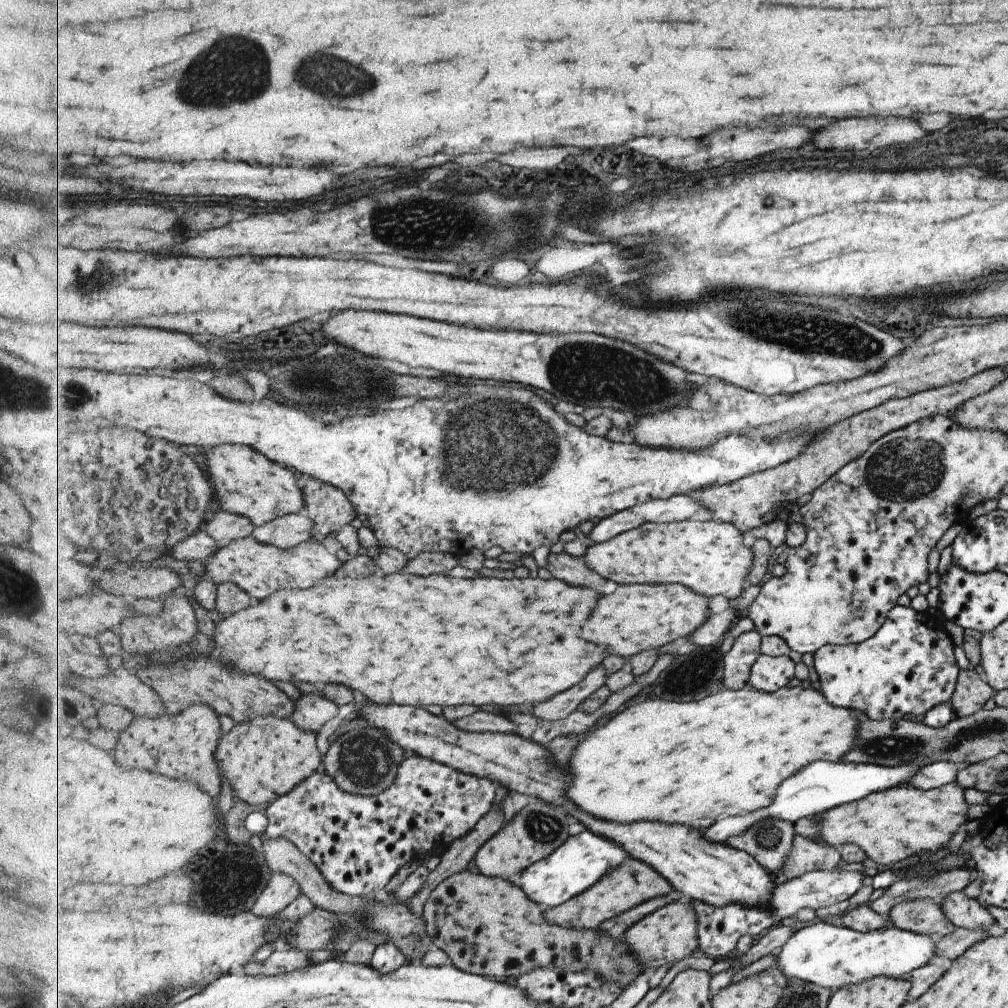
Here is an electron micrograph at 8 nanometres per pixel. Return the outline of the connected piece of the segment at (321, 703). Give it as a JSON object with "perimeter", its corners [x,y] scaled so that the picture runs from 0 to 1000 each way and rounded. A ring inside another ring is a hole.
{"perimeter":[[[310,688],[310,690],[298,692],[290,714],[302,725],[316,728],[325,716],[334,712],[335,708],[337,708],[337,702],[333,696],[329,696],[321,690]]]}

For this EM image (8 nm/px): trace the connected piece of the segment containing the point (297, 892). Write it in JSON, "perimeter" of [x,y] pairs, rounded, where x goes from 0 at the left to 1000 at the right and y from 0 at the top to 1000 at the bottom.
{"perimeter":[[[272,866],[250,905],[258,910],[274,909],[300,887],[298,877],[291,870],[283,866]]]}

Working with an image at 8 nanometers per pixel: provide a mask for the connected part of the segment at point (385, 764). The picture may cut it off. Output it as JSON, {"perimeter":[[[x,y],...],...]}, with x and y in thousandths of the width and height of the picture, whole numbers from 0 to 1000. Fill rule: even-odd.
{"perimeter":[[[363,719],[333,732],[322,752],[322,760],[340,786],[369,791],[380,788],[393,777],[397,762],[405,749],[383,724]]]}

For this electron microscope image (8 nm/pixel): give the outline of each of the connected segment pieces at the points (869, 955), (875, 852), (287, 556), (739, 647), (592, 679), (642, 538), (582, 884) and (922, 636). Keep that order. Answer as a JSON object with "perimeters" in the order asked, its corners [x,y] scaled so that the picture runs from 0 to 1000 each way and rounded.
{"perimeters":[[[[811,912],[770,944],[771,957],[775,959],[770,962],[778,964],[782,971],[795,971],[814,980],[833,981],[873,968],[894,971],[929,947],[929,931],[892,923],[884,917],[871,924],[855,926]]],[[[946,776],[921,785],[900,778],[866,787],[856,794],[840,797],[815,807],[816,835],[827,841],[835,838],[851,839],[867,857],[879,859],[908,847],[928,846],[932,841],[941,837],[945,827],[955,815],[966,817],[962,816],[958,811],[960,798],[955,790],[955,784],[956,782]]],[[[252,532],[223,540],[219,548],[209,554],[203,563],[206,570],[218,580],[228,577],[236,579],[243,587],[257,596],[267,593],[282,584],[304,584],[312,581],[313,575],[331,572],[339,563],[339,556],[327,548],[318,536],[301,539],[293,544],[280,545],[256,537]]],[[[751,625],[731,633],[719,653],[721,684],[735,685],[744,682],[748,661],[757,651],[757,633]]],[[[594,661],[576,679],[530,702],[529,708],[539,715],[556,715],[564,712],[576,703],[585,690],[602,680],[604,673],[603,665],[599,661]]],[[[688,517],[671,519],[641,519],[608,536],[591,539],[583,544],[579,552],[583,561],[601,574],[614,580],[636,579],[677,579],[688,584],[698,592],[717,591],[722,594],[734,593],[741,583],[741,575],[749,563],[751,553],[747,544],[740,542],[740,532],[727,519],[719,517]]],[[[581,823],[579,827],[565,831],[543,852],[528,857],[527,861],[516,869],[516,879],[528,894],[541,902],[556,900],[585,881],[591,880],[595,873],[617,860],[625,851],[626,847],[613,834],[589,827],[587,823]]],[[[890,600],[888,603],[885,603],[885,606],[881,609],[880,615],[875,619],[875,622],[872,624],[870,629],[865,631],[863,634],[857,635],[852,639],[821,640],[814,642],[813,646],[810,647],[810,669],[812,669],[812,674],[815,680],[813,687],[819,694],[823,696],[823,698],[837,703],[853,704],[853,706],[857,706],[857,708],[859,708],[859,710],[865,715],[891,715],[894,713],[914,714],[923,704],[925,704],[925,702],[941,696],[944,693],[949,679],[949,672],[953,665],[947,655],[946,642],[947,640],[944,637],[944,633],[938,625],[937,617],[933,616],[930,612],[926,612],[920,606],[909,607],[909,605],[903,601],[897,602],[895,600]]]]}

